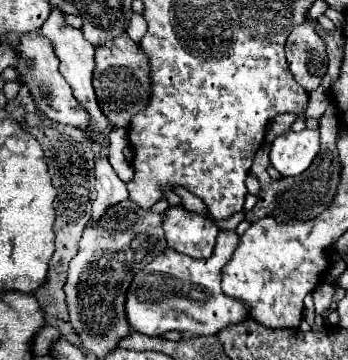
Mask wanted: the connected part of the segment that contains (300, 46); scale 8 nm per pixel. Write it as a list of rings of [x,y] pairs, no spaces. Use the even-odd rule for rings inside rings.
[[[310,17],[296,25],[296,29],[292,29],[288,35],[286,59],[294,79],[304,85],[306,91],[312,91],[320,85],[328,69],[328,53],[326,43]]]

